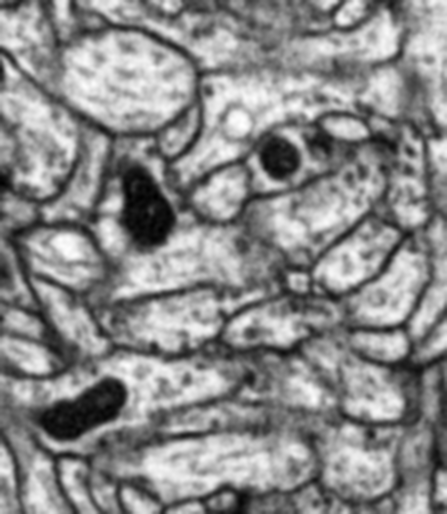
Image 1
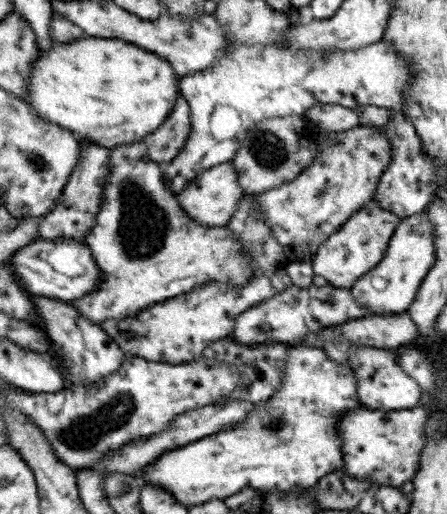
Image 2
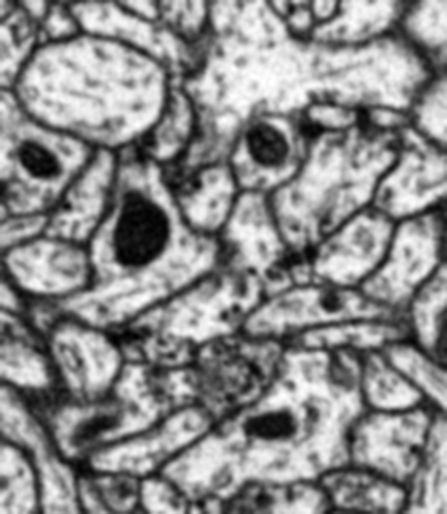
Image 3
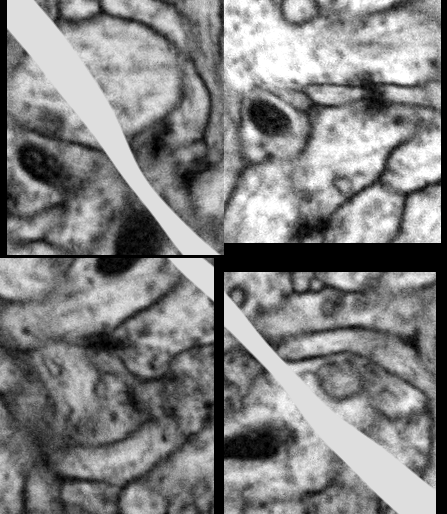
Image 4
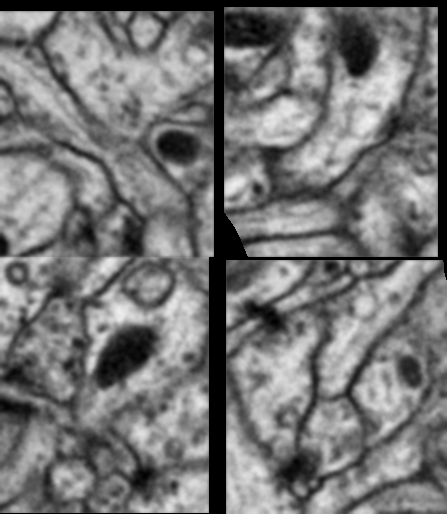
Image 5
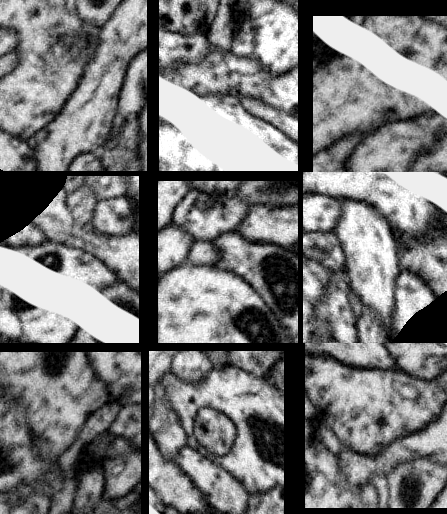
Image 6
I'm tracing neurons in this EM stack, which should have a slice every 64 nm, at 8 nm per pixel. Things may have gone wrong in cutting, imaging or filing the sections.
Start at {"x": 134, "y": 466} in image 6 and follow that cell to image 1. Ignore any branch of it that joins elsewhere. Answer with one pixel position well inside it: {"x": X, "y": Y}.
{"x": 141, "y": 509}

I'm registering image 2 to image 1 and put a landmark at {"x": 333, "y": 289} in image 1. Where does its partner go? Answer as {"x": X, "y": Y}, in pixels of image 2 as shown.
{"x": 335, "y": 279}

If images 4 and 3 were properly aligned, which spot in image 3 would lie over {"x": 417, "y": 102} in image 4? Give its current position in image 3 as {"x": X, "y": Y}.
{"x": 410, "y": 127}

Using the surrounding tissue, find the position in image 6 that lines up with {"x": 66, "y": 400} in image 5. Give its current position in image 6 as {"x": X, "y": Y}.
{"x": 46, "y": 499}

